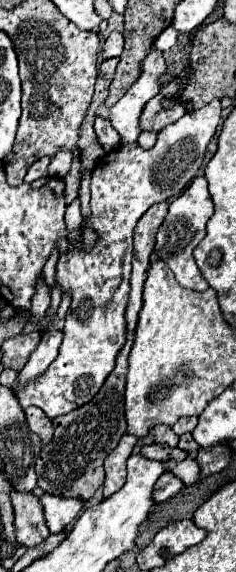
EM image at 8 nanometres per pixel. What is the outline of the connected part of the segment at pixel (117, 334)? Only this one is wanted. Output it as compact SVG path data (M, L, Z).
M156 48L150 50L150 54L146 56L144 64L142 64L142 74L136 80L136 84L108 110L108 120L114 126L114 130L118 130L120 134L120 146L114 148L110 154L106 154L98 166L92 170L92 178L90 178L90 190L92 190L92 200L90 200L90 220L88 226L96 228L98 232L98 242L90 252L70 252L68 256L64 256L60 262L57 262L55 280L62 288L62 292L70 292L72 295L72 304L70 304L70 312L66 314L66 324L64 324L64 340L58 352L58 358L52 362L52 366L48 368L46 374L38 376L34 382L28 382L22 390L16 392L16 398L20 402L22 408L28 406L38 406L42 408L50 418L56 418L60 414L68 414L74 408L90 402L96 392L100 390L100 386L104 384L106 376L114 370L114 360L116 354L120 352L120 348L126 342L126 304L128 304L128 292L130 292L130 258L132 258L132 230L136 228L138 220L142 218L142 214L158 204L158 202L166 202L176 198L196 176L196 172L202 166L204 154L206 154L206 146L212 140L218 122L220 122L220 100L212 100L210 104L206 104L200 110L192 110L186 112L180 120L176 120L174 124L166 126L160 132L160 138L156 142L154 148L144 150L142 146L138 146L138 136L141 128L139 126L139 118L145 104L152 99L160 90L159 77L166 74L166 60L164 60L164 52L158 52Z

